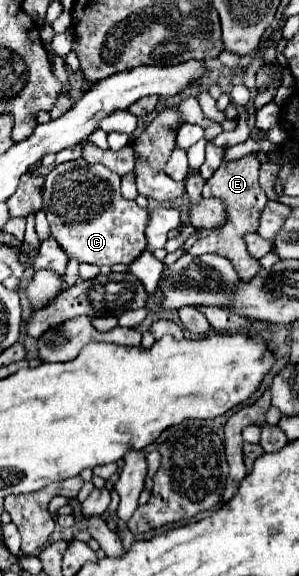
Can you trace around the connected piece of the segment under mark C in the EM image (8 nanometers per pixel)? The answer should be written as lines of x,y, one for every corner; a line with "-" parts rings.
76,159
56,165
46,175
42,199
54,239
68,257
76,257
80,263
130,265
146,249
148,209
140,209
136,201
126,201
120,195
120,175
100,163

